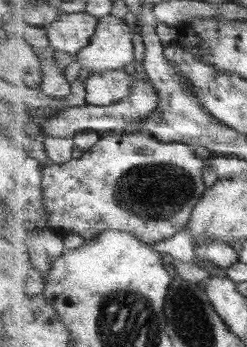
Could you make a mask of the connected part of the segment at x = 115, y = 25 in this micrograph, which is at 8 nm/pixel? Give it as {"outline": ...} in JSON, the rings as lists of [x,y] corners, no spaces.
{"outline":[[[116,16],[99,19],[89,45],[76,55],[81,68],[93,74],[122,70],[134,62],[134,42],[130,26]]]}

